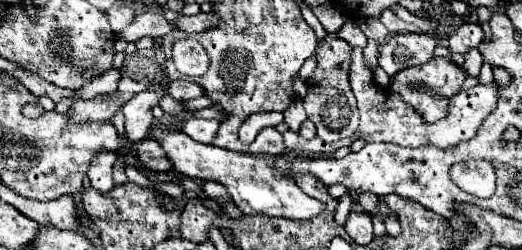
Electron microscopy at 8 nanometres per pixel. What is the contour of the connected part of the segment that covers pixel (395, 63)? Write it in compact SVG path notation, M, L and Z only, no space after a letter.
M402 33L392 35L382 47L378 65L394 77L398 71L414 65L422 65L432 59L436 49L436 37L430 33L416 35L416 33Z

